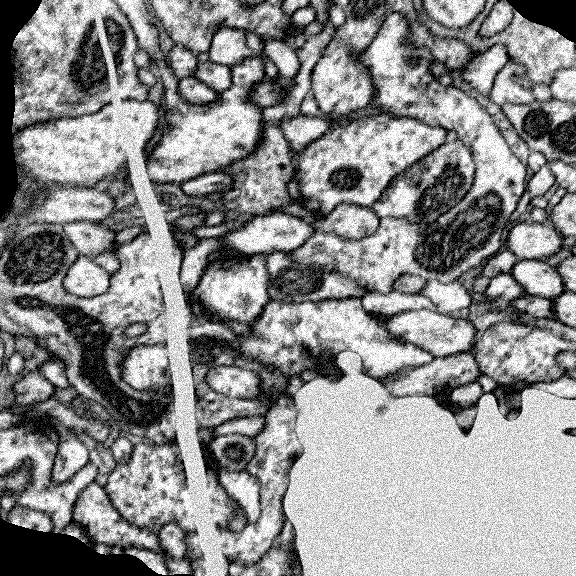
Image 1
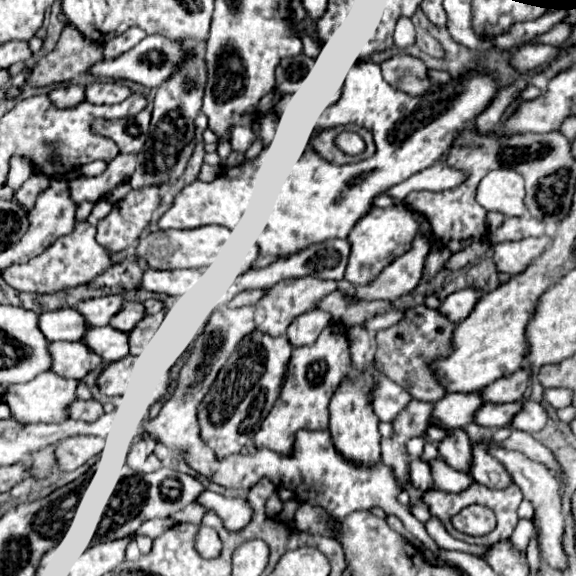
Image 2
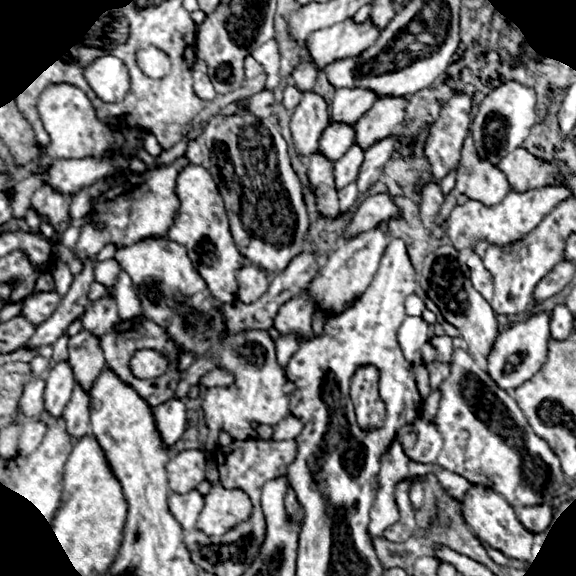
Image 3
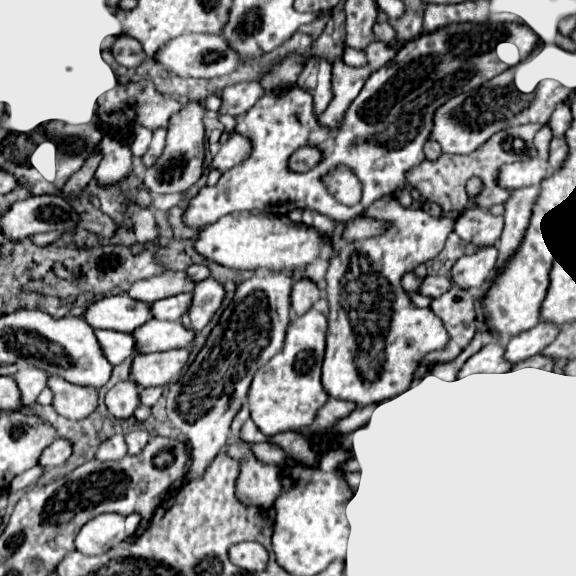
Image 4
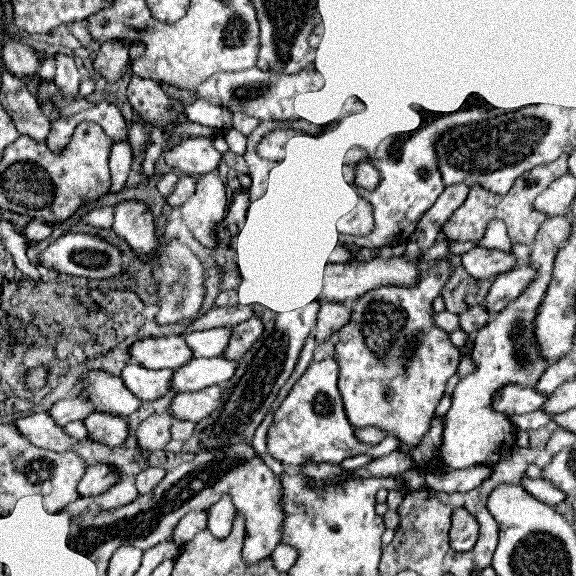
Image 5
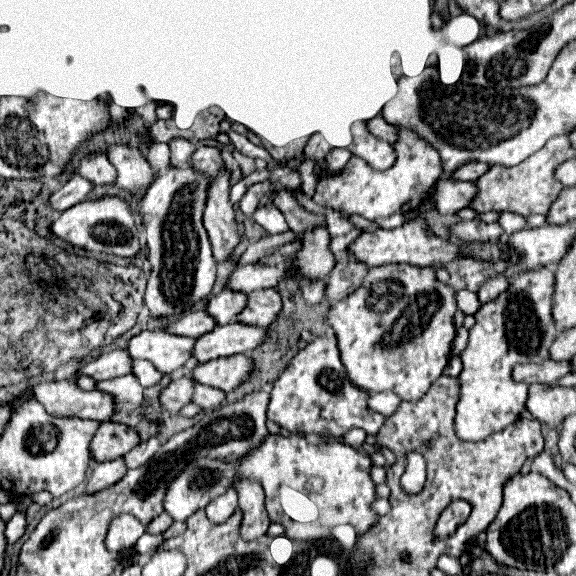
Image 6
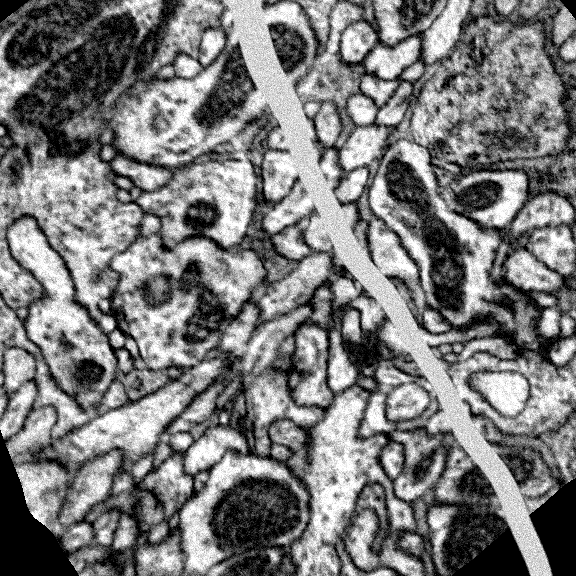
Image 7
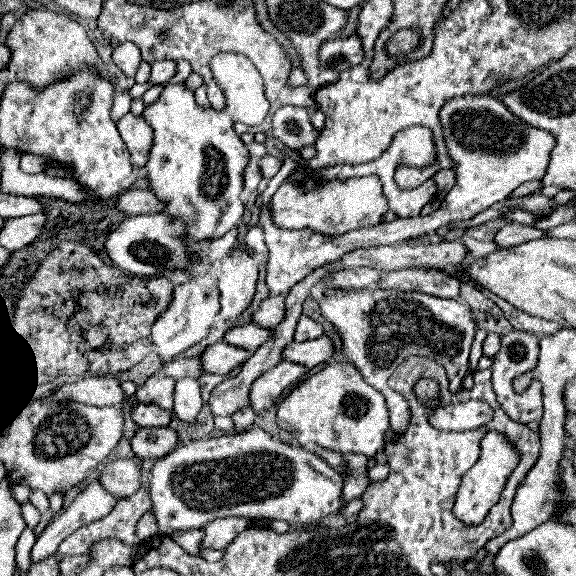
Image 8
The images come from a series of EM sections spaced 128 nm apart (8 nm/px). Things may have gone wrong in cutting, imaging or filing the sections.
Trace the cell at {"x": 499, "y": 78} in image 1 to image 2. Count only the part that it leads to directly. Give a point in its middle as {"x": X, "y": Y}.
{"x": 193, "y": 513}

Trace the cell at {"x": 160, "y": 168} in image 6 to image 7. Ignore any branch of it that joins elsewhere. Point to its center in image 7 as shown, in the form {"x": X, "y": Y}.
{"x": 546, "y": 208}

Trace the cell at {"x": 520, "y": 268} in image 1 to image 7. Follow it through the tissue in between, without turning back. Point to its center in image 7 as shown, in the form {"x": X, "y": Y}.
{"x": 300, "y": 201}

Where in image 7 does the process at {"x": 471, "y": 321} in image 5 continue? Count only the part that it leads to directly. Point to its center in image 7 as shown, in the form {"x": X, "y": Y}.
{"x": 114, "y": 396}

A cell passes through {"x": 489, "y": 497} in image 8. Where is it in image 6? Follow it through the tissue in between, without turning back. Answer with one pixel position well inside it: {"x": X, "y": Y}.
{"x": 519, "y": 328}

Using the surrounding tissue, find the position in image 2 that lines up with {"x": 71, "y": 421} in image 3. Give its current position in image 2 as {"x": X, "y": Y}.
{"x": 544, "y": 375}

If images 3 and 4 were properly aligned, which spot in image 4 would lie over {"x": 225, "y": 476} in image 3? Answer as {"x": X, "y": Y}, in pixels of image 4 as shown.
{"x": 461, "y": 197}

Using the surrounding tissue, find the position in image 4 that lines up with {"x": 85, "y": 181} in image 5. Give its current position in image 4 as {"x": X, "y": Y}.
{"x": 71, "y": 141}

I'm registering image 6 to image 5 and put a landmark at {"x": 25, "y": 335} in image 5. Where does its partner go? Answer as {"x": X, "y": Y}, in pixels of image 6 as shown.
{"x": 25, "y": 302}

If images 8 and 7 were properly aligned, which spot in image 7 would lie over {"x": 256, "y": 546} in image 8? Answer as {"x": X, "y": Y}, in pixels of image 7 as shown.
{"x": 174, "y": 52}

